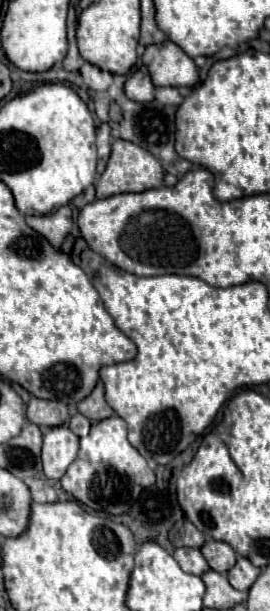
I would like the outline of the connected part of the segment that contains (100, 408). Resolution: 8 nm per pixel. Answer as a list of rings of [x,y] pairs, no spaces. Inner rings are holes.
[[[101,381],[95,385],[91,395],[87,395],[83,401],[77,403],[77,409],[81,415],[85,415],[91,421],[101,421],[101,419],[107,419],[113,415],[113,409],[105,401],[105,391],[103,391]]]

